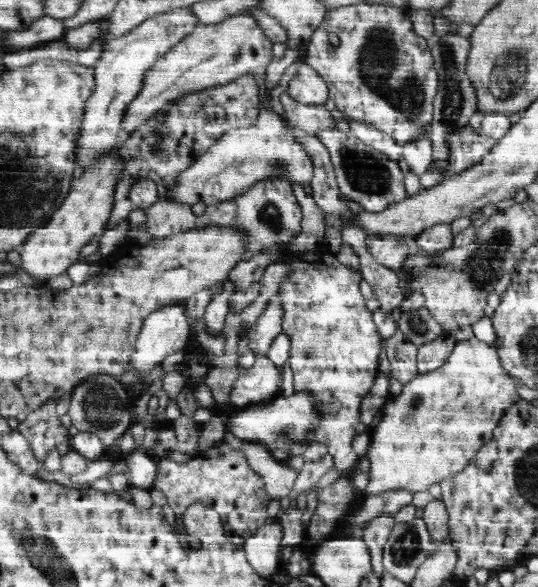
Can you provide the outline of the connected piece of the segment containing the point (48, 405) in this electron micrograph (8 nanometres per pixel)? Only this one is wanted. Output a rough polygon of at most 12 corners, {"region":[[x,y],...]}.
{"region":[[48,397],[16,428],[30,443],[38,468],[71,431]]}

